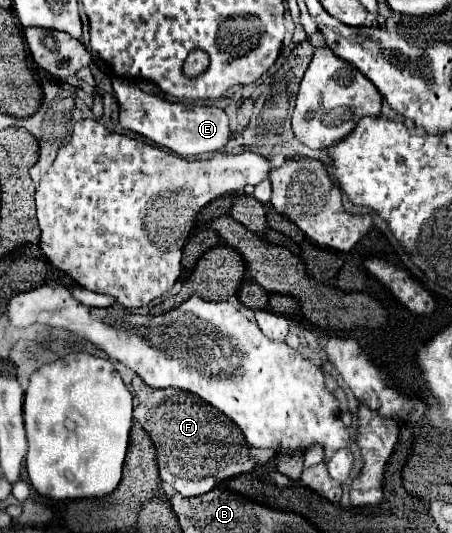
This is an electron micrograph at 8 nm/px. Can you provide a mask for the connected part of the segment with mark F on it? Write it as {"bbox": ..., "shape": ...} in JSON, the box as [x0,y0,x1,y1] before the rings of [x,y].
{"bbox":[132,376,258,496],"shape":[[[134,376],[132,380],[132,390],[138,398],[138,408],[134,410],[134,418],[142,424],[142,428],[150,434],[156,454],[160,454],[158,458],[158,470],[160,470],[160,478],[164,482],[168,482],[176,492],[180,492],[182,496],[198,496],[208,492],[218,480],[226,480],[244,472],[251,472],[258,466],[258,460],[252,458],[250,454],[250,446],[246,444],[242,432],[236,428],[236,424],[232,420],[228,420],[228,416],[224,416],[222,412],[218,412],[214,406],[206,404],[200,396],[194,396],[188,392],[180,392],[174,388],[166,388],[166,390],[154,390],[148,384],[144,384],[142,378]]]}

